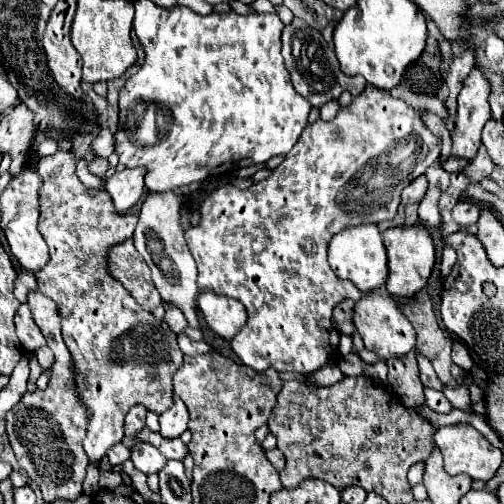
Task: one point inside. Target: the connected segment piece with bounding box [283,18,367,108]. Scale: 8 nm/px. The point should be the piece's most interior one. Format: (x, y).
(315, 74)

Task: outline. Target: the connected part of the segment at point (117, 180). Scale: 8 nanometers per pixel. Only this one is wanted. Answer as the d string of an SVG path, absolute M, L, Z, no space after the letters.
M127 168L123 172L115 172L105 184L107 184L107 194L111 196L117 212L125 212L131 206L135 206L145 190L143 178L147 170L143 168Z

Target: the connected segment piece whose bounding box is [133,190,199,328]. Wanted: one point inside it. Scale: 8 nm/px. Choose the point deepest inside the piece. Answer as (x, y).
(159, 238)

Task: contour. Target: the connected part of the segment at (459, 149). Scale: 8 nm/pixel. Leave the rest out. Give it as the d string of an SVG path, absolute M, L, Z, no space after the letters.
M471 70L465 78L463 88L457 96L459 108L455 114L455 130L451 134L453 140L453 156L459 156L467 162L473 162L477 150L481 146L481 130L485 122L491 118L489 110L489 82L479 70Z

